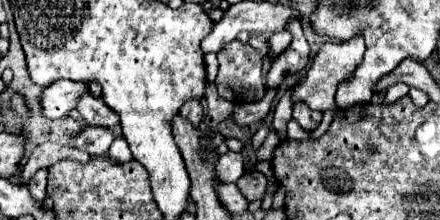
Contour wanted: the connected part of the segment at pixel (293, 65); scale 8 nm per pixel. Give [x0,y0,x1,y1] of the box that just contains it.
[266,20,310,90]

